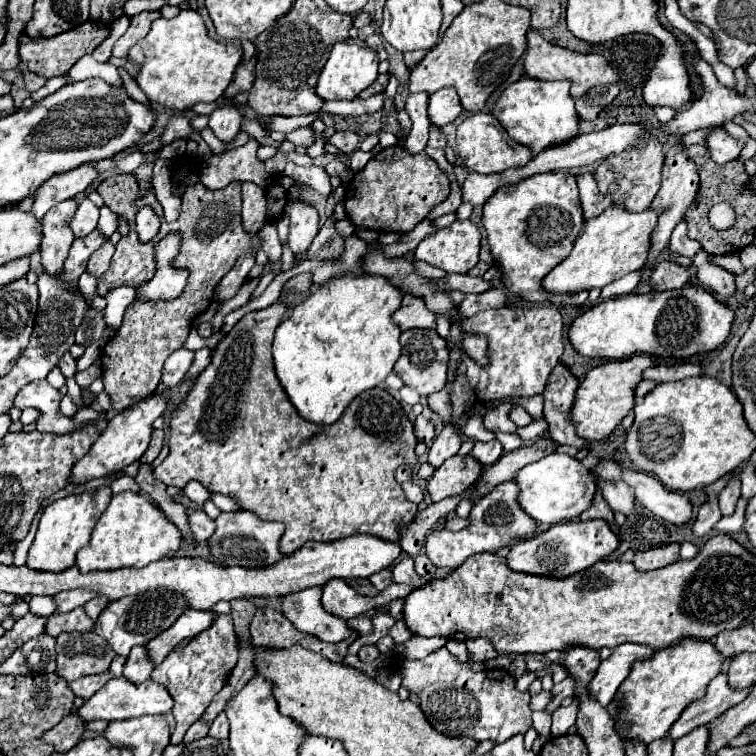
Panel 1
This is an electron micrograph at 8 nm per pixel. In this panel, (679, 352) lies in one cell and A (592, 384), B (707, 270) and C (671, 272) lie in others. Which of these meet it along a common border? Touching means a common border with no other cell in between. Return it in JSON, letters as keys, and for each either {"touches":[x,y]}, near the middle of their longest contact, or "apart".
{"A":{"touches":[639,353]},"B":{"touches":[707,289]},"C":{"touches":[671,289]}}

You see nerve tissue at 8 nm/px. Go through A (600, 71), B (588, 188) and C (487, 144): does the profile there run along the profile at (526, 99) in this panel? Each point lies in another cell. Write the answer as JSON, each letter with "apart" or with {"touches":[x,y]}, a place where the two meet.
{"A":{"touches":[569,89]},"B":"apart","C":{"touches":[509,136]}}

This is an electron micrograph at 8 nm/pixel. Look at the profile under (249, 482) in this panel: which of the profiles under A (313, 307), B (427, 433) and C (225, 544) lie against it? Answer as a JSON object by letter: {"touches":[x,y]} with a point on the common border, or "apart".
{"A":{"touches":[288,396]},"B":{"touches":[415,432]},"C":{"touches":[268,520]}}

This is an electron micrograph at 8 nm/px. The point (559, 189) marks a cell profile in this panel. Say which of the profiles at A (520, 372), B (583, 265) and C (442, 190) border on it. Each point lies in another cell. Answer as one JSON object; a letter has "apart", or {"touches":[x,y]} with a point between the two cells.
{"A":{"touches":[547,304]},"B":{"touches":[559,263]},"C":"apart"}

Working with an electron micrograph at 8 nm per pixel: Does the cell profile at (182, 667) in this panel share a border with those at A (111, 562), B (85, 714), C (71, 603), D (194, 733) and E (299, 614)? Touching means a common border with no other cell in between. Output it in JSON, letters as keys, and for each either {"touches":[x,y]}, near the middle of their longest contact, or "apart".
{"A":"apart","B":{"touches":[166,691]},"C":"apart","D":{"touches":[188,730]},"E":"apart"}

